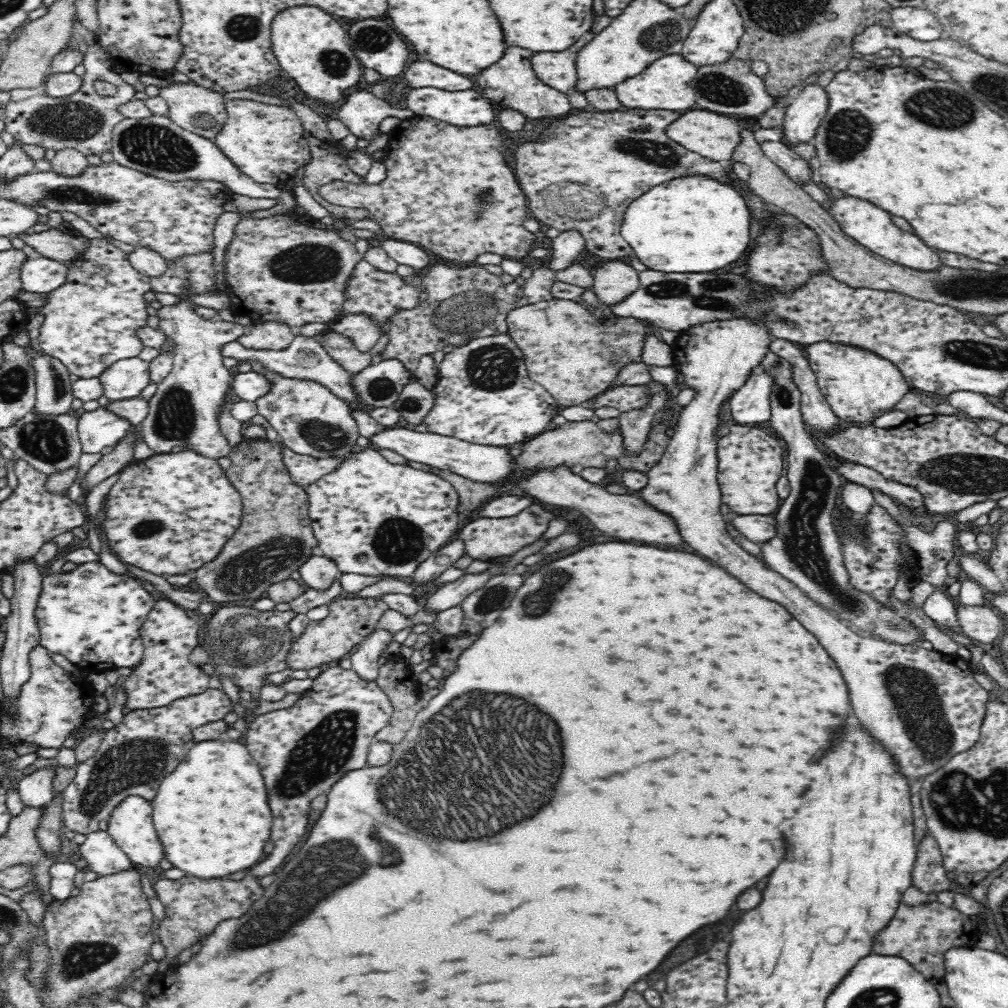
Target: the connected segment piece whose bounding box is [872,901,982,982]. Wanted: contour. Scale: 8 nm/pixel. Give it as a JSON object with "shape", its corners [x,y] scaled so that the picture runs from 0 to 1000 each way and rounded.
{"shape":[[[933,894],[915,896],[911,899],[901,899],[893,895],[888,907],[889,909],[881,916],[881,921],[875,921],[875,925],[871,925],[865,942],[873,944],[875,948],[897,949],[925,974],[935,972],[938,967],[937,945],[940,944],[941,940],[952,938],[966,940],[974,927],[968,909],[960,909]]]}

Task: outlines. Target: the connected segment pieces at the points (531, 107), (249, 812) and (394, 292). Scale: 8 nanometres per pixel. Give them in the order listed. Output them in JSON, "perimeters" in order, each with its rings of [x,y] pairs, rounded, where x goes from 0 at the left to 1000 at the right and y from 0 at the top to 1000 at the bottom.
{"perimeters":[[[[512,46],[504,48],[500,52],[500,56],[492,63],[488,63],[488,67],[478,69],[476,75],[469,76],[472,81],[472,87],[478,94],[482,95],[484,100],[488,101],[488,105],[492,109],[509,107],[520,113],[524,120],[562,116],[568,105],[564,102],[564,97],[560,92],[540,83],[530,73],[527,63],[530,53],[530,51],[518,50],[518,48],[512,48]]],[[[226,732],[195,736],[187,745],[181,758],[160,776],[157,788],[150,796],[152,816],[163,839],[165,853],[169,853],[175,861],[200,873],[212,873],[216,869],[248,861],[258,853],[260,841],[268,831],[270,808],[266,802],[258,760],[252,756],[244,739]]],[[[361,257],[349,268],[349,273],[341,286],[341,294],[338,313],[362,310],[370,313],[381,328],[384,327],[389,313],[392,313],[397,307],[411,306],[417,300],[415,298],[417,289],[412,284],[403,280],[395,271],[375,268]]]]}

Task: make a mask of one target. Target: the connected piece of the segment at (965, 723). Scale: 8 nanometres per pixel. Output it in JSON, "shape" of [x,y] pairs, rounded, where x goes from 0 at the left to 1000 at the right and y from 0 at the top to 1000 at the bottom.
{"shape":[[[742,314],[702,319],[702,321],[690,322],[688,325],[675,329],[666,347],[669,349],[670,361],[676,368],[679,381],[682,385],[690,388],[689,394],[676,407],[659,451],[651,462],[642,468],[643,478],[631,490],[637,492],[651,506],[665,510],[671,516],[677,534],[688,546],[702,552],[712,562],[720,563],[726,571],[736,575],[744,585],[752,587],[754,591],[762,595],[776,599],[790,615],[796,617],[798,623],[802,623],[813,635],[813,639],[821,645],[821,649],[829,655],[831,663],[837,669],[837,675],[843,683],[843,694],[847,698],[849,712],[869,734],[873,734],[879,740],[881,746],[885,746],[885,750],[889,750],[887,757],[891,756],[893,769],[897,769],[901,777],[905,778],[907,774],[935,763],[947,748],[964,744],[972,734],[973,718],[981,695],[980,686],[967,674],[967,668],[960,661],[960,656],[950,649],[937,649],[921,640],[882,638],[852,629],[831,611],[821,604],[817,605],[817,602],[812,601],[809,595],[799,591],[799,587],[796,587],[787,577],[762,563],[761,561],[758,562],[754,554],[738,548],[722,530],[721,518],[718,518],[717,511],[714,510],[716,490],[714,490],[715,486],[711,477],[713,436],[710,434],[710,429],[712,429],[712,423],[715,422],[716,399],[720,395],[723,397],[725,392],[743,377],[745,369],[753,366],[754,359],[765,349],[763,344],[767,337],[759,321],[751,321]]]}

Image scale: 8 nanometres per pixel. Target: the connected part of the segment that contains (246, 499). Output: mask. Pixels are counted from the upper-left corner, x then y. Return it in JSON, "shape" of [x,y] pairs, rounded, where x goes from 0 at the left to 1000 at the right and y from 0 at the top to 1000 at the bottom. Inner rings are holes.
{"shape":[[[244,436],[229,443],[226,453],[230,457],[224,471],[240,495],[240,518],[232,532],[222,540],[220,548],[210,558],[205,558],[190,567],[190,574],[200,583],[200,590],[208,597],[228,598],[237,595],[252,595],[263,591],[267,581],[288,573],[308,552],[314,549],[313,533],[307,513],[306,489],[303,483],[294,480],[286,470],[281,458],[280,438],[266,436]]]}

